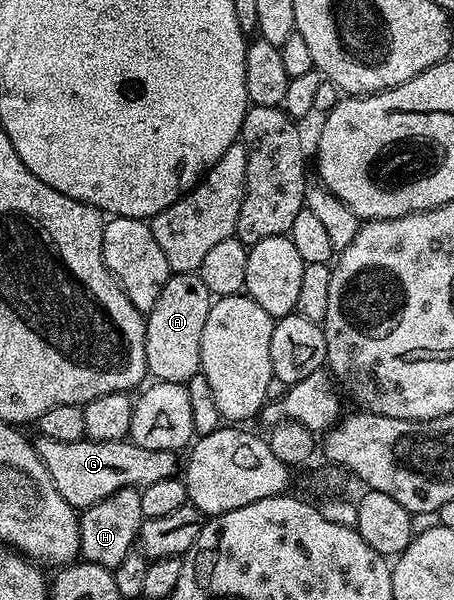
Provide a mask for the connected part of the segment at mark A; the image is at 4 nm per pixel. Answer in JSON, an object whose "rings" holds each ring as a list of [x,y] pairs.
{"rings":[[[194,272],[174,273],[165,282],[161,298],[157,298],[153,310],[145,316],[145,362],[152,381],[186,384],[189,378],[200,375],[201,330],[205,330],[205,318],[209,318],[212,303],[210,290]]]}

